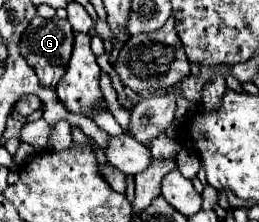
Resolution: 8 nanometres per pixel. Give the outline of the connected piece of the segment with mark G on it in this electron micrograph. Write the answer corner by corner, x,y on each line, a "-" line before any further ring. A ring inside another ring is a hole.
34,17
28,25
28,29
24,31
24,37
20,39
20,55
36,71
40,85
54,89
58,85
60,77
64,75
66,67
68,67
68,61
70,61
70,55
72,55
72,43
74,43
72,25
68,23
68,19

